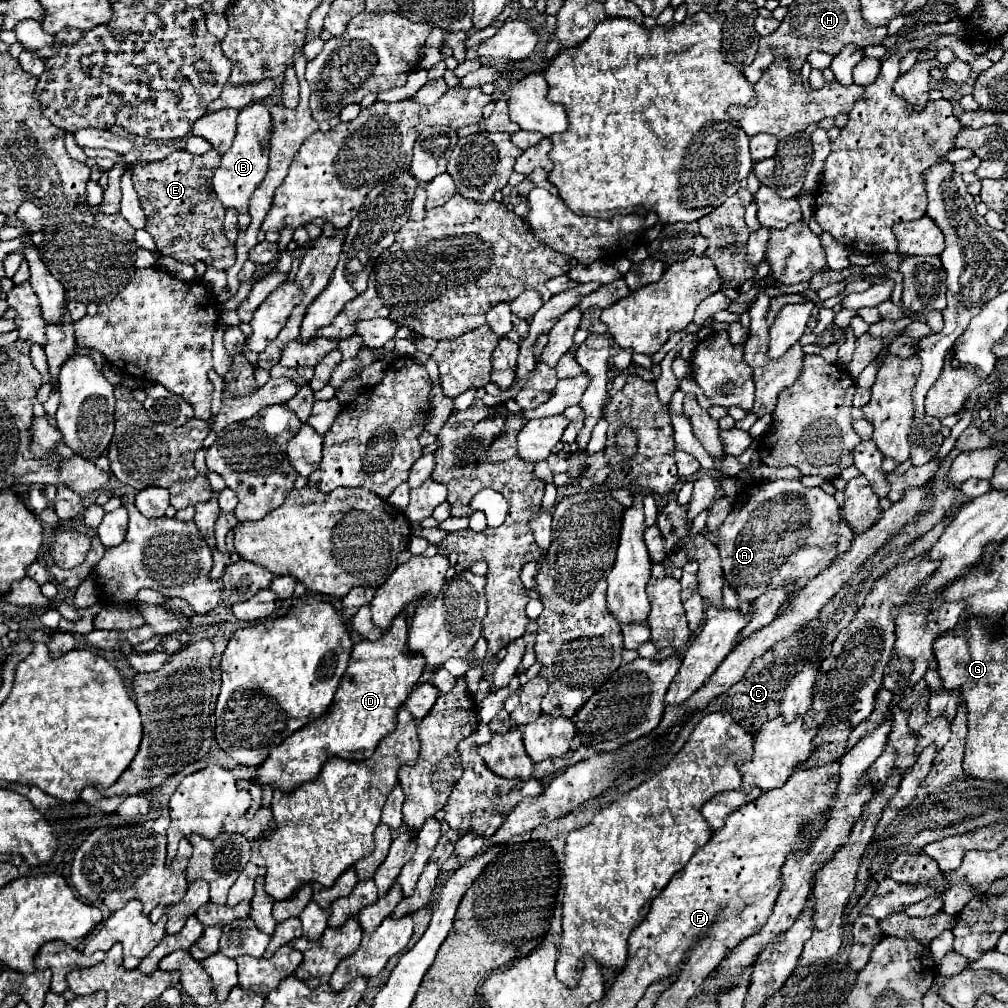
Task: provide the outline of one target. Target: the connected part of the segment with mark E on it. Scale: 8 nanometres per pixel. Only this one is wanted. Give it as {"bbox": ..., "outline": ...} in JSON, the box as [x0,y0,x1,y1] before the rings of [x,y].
{"bbox":[132,150,234,270],"outline":[[[186,150],[174,152],[168,160],[150,162],[150,164],[136,164],[132,166],[132,182],[140,198],[140,206],[146,214],[146,230],[154,238],[158,252],[162,256],[172,256],[180,262],[194,264],[196,260],[204,260],[206,264],[212,264],[214,268],[228,270],[234,264],[234,244],[230,244],[224,236],[224,206],[212,192],[212,172],[216,170],[216,164],[220,162],[220,154],[216,150],[210,150],[202,156],[194,156]]]}

